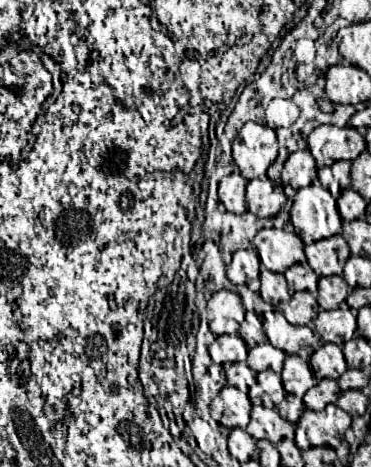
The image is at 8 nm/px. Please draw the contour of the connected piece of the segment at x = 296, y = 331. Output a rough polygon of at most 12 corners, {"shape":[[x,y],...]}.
{"shape":[[281,312],[263,316],[275,348],[309,360],[321,346],[309,326],[289,324]]}

